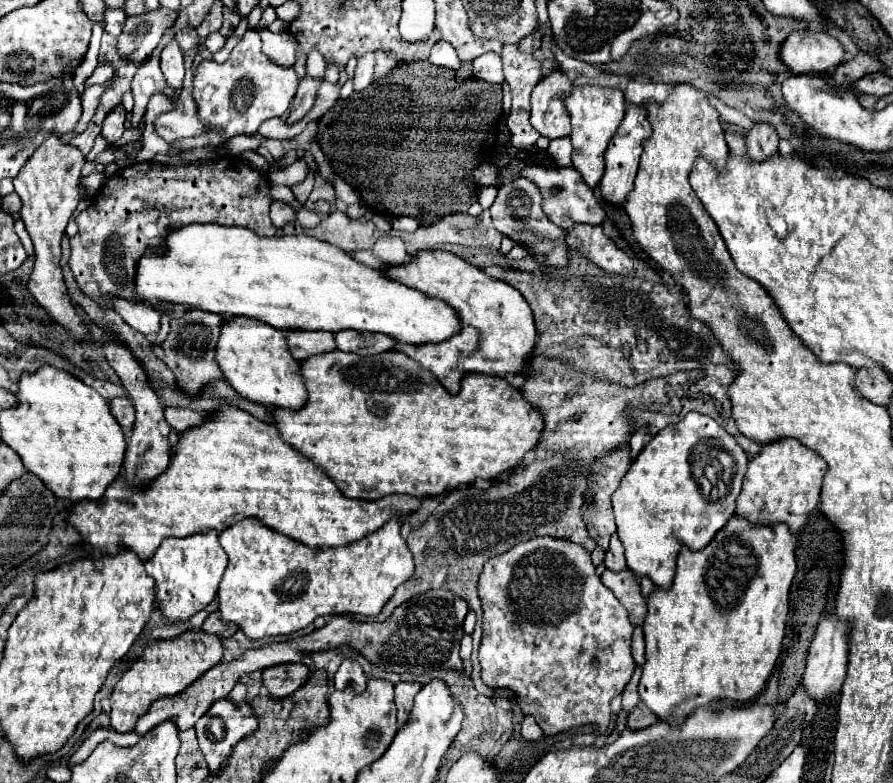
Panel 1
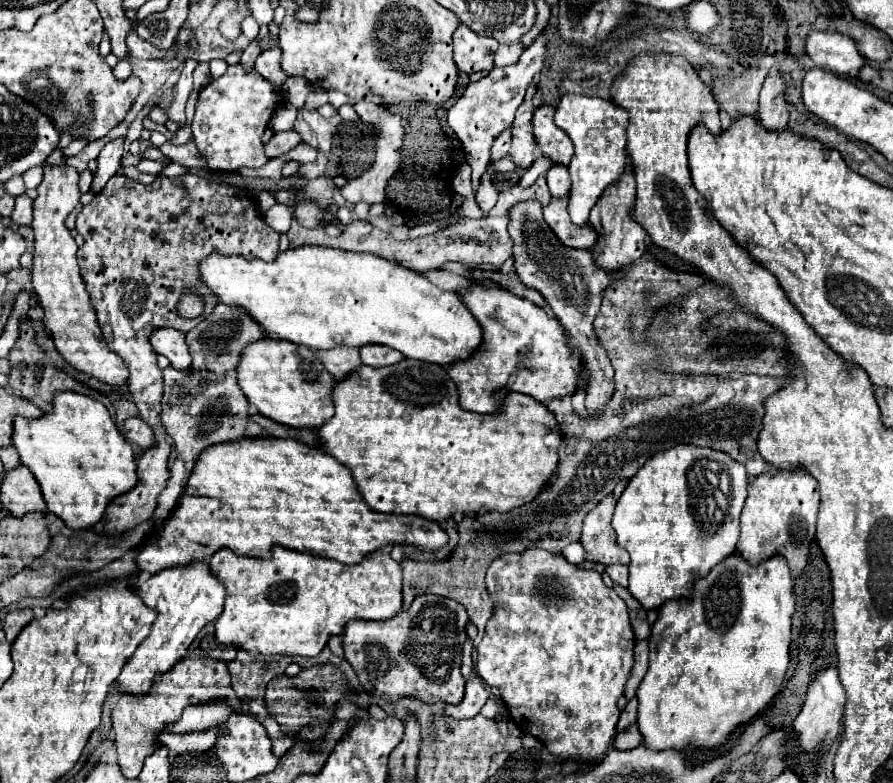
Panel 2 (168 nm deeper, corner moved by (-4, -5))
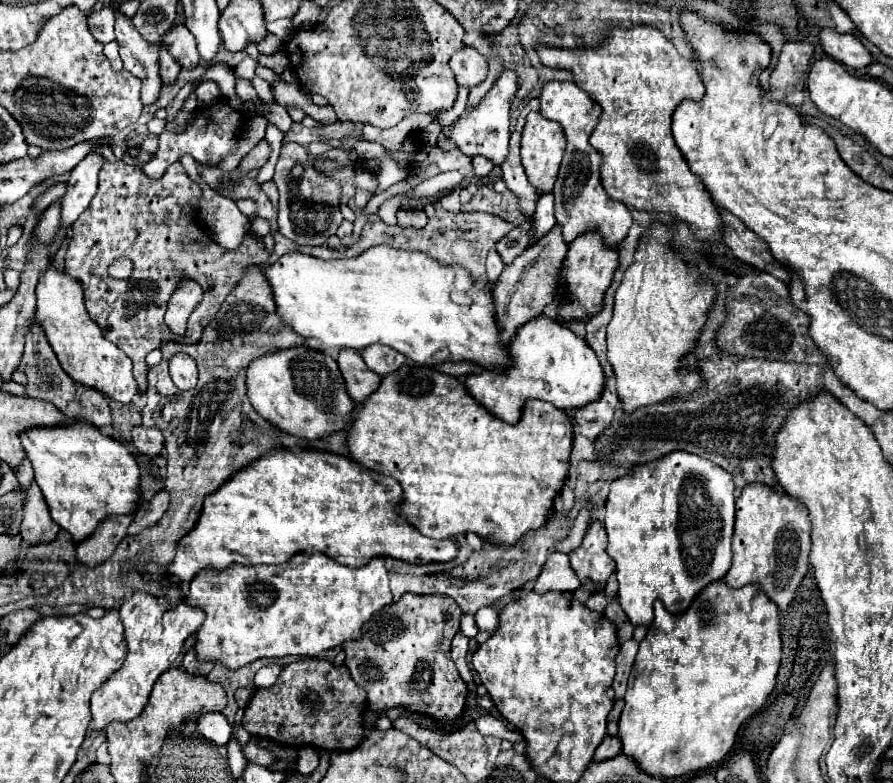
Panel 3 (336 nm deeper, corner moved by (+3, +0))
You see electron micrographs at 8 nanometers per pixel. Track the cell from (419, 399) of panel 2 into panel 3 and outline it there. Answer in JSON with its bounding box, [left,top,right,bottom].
[347,363,573,545]

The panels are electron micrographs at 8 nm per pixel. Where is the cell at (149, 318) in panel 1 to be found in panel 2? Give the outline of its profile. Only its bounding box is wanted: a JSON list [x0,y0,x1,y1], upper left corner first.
[150,328,192,372]

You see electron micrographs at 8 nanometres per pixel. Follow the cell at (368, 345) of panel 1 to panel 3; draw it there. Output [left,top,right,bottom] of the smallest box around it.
[361,345,409,375]

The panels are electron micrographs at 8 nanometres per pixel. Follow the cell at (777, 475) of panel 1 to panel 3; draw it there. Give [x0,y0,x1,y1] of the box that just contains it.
[725,483,811,611]

